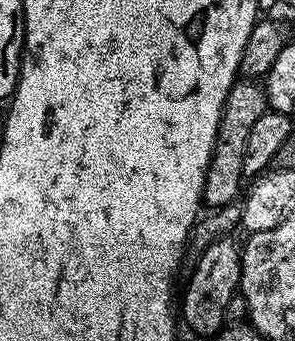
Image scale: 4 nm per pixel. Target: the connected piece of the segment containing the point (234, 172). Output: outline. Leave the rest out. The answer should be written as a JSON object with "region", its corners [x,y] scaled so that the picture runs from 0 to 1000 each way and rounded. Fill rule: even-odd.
{"region":[[[841,226],[797,240],[769,273],[742,343],[736,422],[722,431],[722,457],[702,484],[702,507],[695,510],[688,595],[698,610],[746,613],[780,604],[803,566],[810,572],[820,563],[824,449],[837,431],[837,399],[851,390],[851,367],[864,367],[864,355],[878,355],[878,343],[892,343],[902,320],[895,252]]]}

